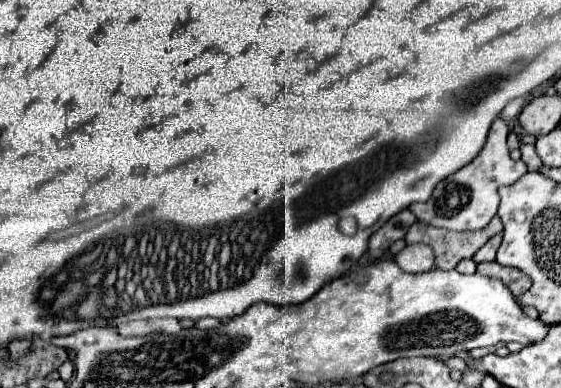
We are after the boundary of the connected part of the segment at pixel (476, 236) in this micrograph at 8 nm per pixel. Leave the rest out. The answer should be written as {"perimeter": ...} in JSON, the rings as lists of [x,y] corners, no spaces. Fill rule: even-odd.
{"perimeter":[[[499,215],[491,219],[491,223],[479,231],[447,231],[437,229],[427,223],[413,223],[405,235],[407,243],[425,243],[435,253],[435,265],[439,269],[455,269],[461,259],[471,259],[481,245],[485,245],[493,235],[501,233],[503,225]]]}

